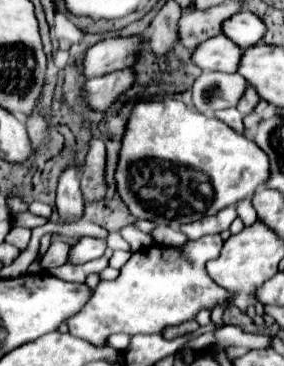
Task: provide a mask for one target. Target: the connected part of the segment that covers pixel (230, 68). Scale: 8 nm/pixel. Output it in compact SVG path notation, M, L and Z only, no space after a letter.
M225 35L203 41L201 45L197 45L197 49L191 55L191 61L199 69L223 71L223 73L235 73L239 59L241 59L241 49Z

